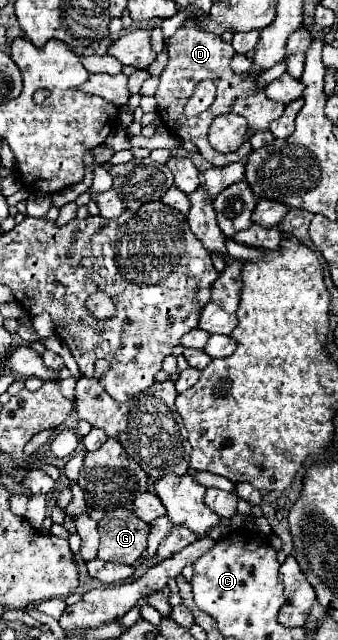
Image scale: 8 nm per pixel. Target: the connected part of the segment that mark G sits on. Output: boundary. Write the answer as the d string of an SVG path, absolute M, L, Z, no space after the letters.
M131 509L107 511L99 521L99 559L133 565L147 549L147 535L151 527L135 517Z

